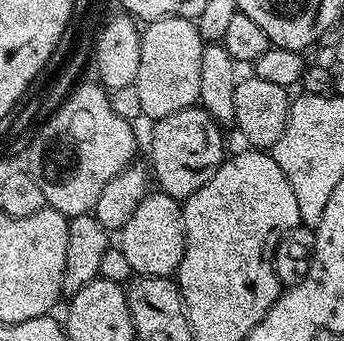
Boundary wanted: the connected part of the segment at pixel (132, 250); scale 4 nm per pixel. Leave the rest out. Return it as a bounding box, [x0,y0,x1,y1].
[118,190,184,276]

